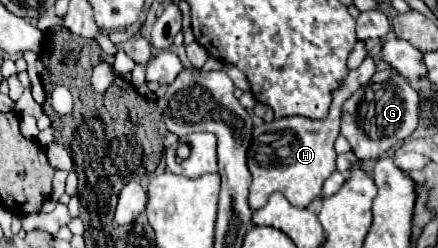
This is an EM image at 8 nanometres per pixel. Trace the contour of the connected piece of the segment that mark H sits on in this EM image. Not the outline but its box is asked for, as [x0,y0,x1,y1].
[248,58,374,210]

